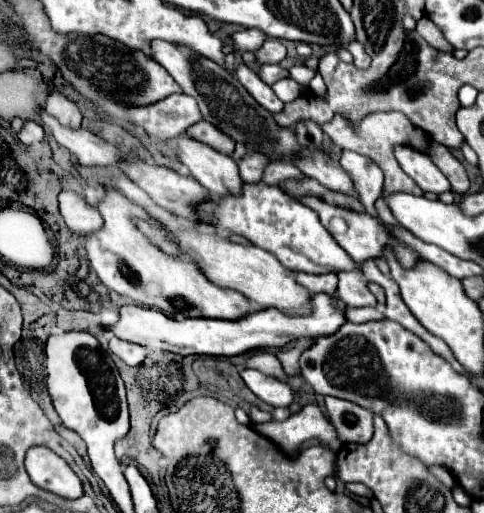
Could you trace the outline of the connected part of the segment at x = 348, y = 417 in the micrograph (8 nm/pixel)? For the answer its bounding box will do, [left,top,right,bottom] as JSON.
[326,397,374,443]

